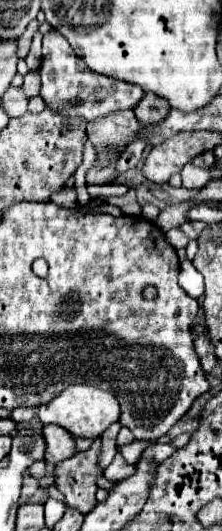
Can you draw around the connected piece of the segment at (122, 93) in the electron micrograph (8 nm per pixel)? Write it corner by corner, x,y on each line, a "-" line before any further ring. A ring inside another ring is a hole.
49,30
43,36
43,62
41,62
39,74
41,74
43,100
53,110
59,110
65,116
81,116
85,120
95,120
95,118
107,116
113,110
133,108
145,94
135,84
107,78
103,74
89,70
87,64
83,64
83,60
75,54
75,50
67,42
67,38
63,34
59,34
57,30

